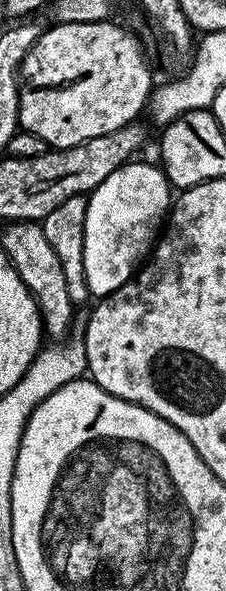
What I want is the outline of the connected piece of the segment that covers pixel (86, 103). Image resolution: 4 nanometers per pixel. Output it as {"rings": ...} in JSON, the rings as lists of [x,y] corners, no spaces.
{"rings":[[[113,21],[103,23],[88,23],[87,25],[67,25],[66,23],[57,23],[53,28],[42,30],[41,36],[31,45],[27,57],[21,62],[19,72],[19,105],[17,106],[17,122],[20,130],[35,133],[50,148],[60,149],[63,147],[74,147],[91,137],[103,137],[103,133],[111,133],[120,127],[126,127],[128,123],[134,122],[138,118],[137,114],[146,110],[150,92],[155,87],[153,75],[149,72],[149,63],[145,60],[145,55],[141,52],[141,43],[129,31],[124,31],[121,27],[116,27]]]}

